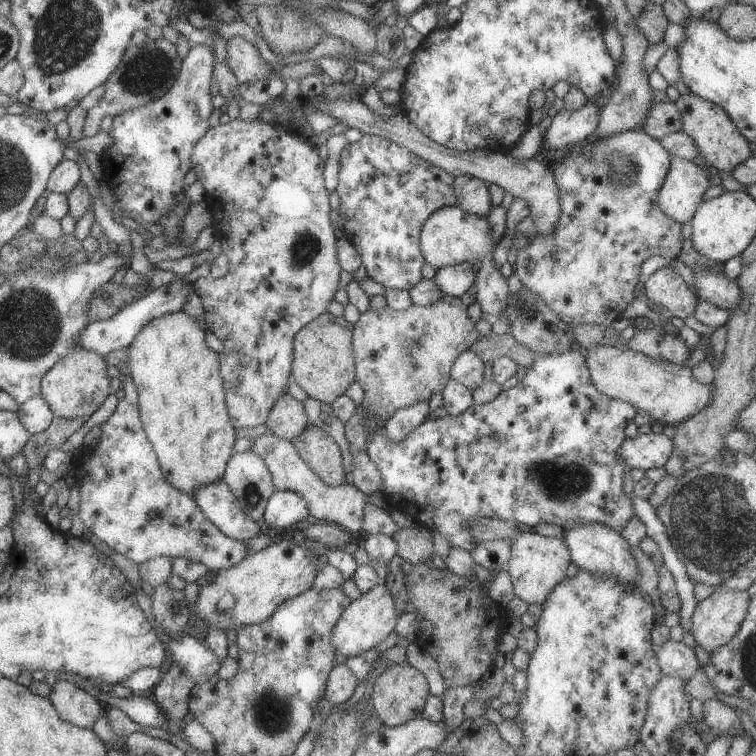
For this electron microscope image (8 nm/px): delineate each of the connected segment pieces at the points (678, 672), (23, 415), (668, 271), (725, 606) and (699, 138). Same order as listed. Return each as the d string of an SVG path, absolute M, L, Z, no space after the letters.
M670 637L653 650L660 673L677 676L689 681L699 664L694 650L682 642L675 642Z
M40 396L32 397L19 405L16 412L21 426L27 430L29 435L33 435L48 429L55 420L47 402Z
M669 266L655 270L643 286L649 303L661 304L666 315L682 321L693 315L694 308L699 303L682 276Z
M715 587L705 600L696 602L690 619L690 634L693 636L695 644L708 654L713 654L723 644L727 644L737 633L737 630L739 630L740 623L743 622L743 618L745 618L745 614L747 613L749 600L750 596L746 591Z
M692 93L679 96L674 104L681 116L681 132L693 140L697 154L708 162L712 171L731 174L741 162L752 156L747 146L748 141L739 134L737 126L733 125L729 116L719 106Z

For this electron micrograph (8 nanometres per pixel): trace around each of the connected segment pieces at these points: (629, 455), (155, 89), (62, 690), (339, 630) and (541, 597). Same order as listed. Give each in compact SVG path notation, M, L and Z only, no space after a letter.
M662 433L626 437L617 450L625 466L644 471L664 466L671 452L673 452L673 442Z
M146 37L141 47L129 44L119 64L115 66L115 70L109 74L107 81L103 84L104 92L101 98L90 110L87 110L82 136L92 137L97 134L104 116L115 118L121 112L141 108L147 102L161 98L165 92L169 92L179 73L181 61L175 46L163 37L157 40Z
M62 679L50 686L49 695L56 715L78 728L91 729L100 716L99 702L87 692L71 685Z
M380 582L368 592L361 593L359 598L352 600L349 606L341 612L341 617L333 624L330 644L336 654L341 654L345 658L355 657L369 649L374 649L391 630L394 630L399 617L391 594L384 582Z
M519 532L511 541L509 561L505 570L513 585L513 595L527 605L541 605L553 588L565 579L565 571L570 563L570 553L562 540L540 536L531 532Z

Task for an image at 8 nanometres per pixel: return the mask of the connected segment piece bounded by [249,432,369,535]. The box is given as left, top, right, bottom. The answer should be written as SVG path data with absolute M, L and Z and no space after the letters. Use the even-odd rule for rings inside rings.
M267 432L259 438L253 439L250 452L257 454L271 474L273 487L276 491L287 490L299 494L307 502L309 514L317 520L326 520L341 526L347 532L357 535L363 522L363 510L369 496L358 490L353 484L343 483L340 486L325 486L319 478L301 461L296 449L289 441L282 440Z

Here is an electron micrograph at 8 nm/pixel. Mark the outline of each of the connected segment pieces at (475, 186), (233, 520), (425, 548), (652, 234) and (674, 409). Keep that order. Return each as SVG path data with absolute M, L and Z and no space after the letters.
M460 175L453 177L454 196L456 205L465 214L475 214L475 216L487 216L492 208L488 183L483 180Z
M223 480L197 488L191 497L205 519L231 540L246 542L263 531L257 522L245 516L237 498Z
M416 524L413 528L398 528L390 538L395 540L396 555L401 560L412 564L423 564L423 562L431 561L433 554L432 535L428 528Z
M625 130L605 138L588 137L585 144L564 156L552 172L560 201L559 222L551 234L536 234L525 248L517 249L512 269L522 287L543 300L570 329L579 324L619 326L619 316L633 301L641 264L649 256L676 258L679 255L684 240L680 232L682 226L657 206L658 191L671 159L658 139L645 130Z
M595 346L581 349L593 386L614 400L623 400L637 411L645 412L654 423L675 426L709 405L713 384L701 384L693 378L689 366L654 360L623 346Z

